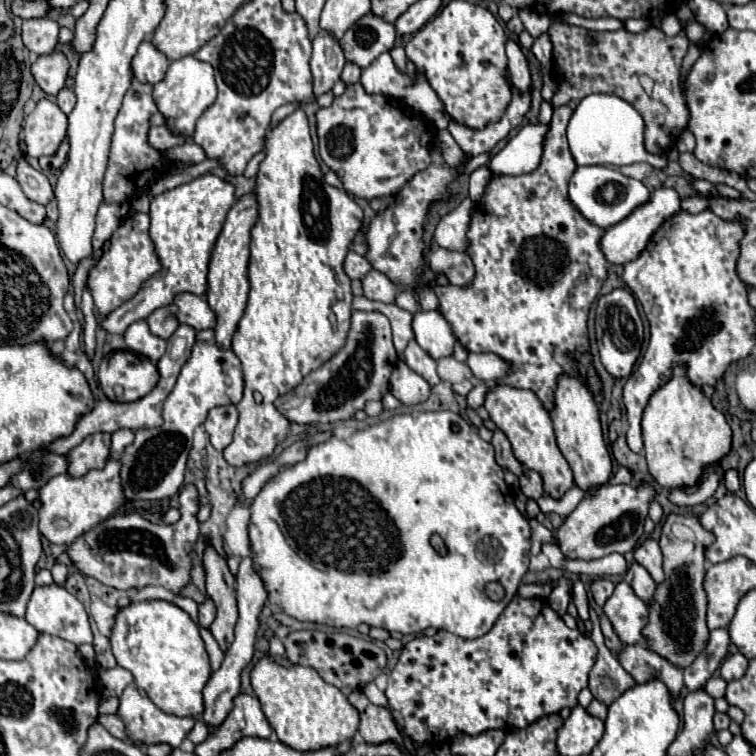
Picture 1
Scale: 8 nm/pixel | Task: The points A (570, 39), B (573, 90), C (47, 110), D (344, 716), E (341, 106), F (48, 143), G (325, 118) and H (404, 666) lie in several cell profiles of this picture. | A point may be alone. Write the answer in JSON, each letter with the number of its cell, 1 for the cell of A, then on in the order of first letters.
{"A":1,"B":1,"C":2,"D":3,"E":4,"F":2,"G":4,"H":5}

